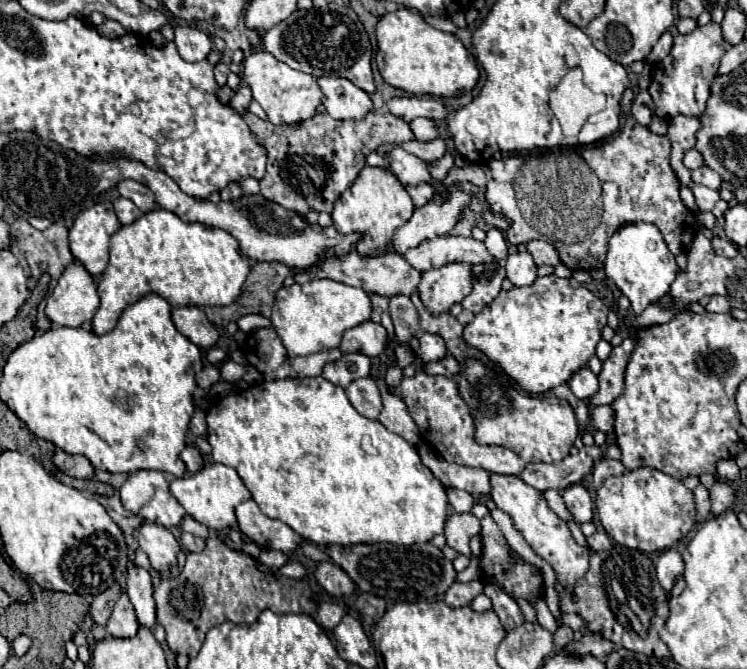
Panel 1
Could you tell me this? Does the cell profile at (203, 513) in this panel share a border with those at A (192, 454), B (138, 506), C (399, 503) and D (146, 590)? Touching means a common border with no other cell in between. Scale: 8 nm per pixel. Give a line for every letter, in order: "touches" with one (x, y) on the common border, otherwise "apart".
A: touches (195, 472)
B: touches (175, 498)
C: touches (238, 475)
D: apart

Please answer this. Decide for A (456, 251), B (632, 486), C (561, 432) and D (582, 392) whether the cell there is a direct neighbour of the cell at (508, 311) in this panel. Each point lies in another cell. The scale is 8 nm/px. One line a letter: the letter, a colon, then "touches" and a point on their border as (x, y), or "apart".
A: apart
B: apart
C: touches (507, 375)
D: touches (575, 372)

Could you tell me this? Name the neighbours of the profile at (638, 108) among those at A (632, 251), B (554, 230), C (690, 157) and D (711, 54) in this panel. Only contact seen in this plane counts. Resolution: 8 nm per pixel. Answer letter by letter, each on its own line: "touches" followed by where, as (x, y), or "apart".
A: apart
B: touches (636, 120)
C: apart
D: touches (652, 101)

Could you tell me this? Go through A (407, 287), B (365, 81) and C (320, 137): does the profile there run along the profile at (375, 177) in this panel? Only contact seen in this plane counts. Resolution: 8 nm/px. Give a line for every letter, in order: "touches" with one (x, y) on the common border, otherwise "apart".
A: touches (370, 253)
B: apart
C: touches (346, 188)

